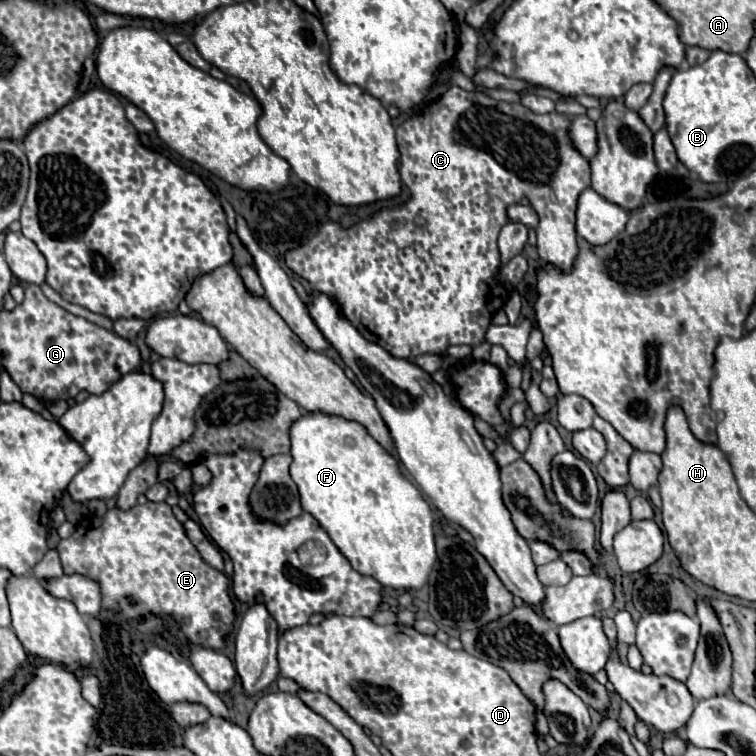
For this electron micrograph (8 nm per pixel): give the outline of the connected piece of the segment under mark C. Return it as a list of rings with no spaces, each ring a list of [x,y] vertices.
[[[452,86],[440,100],[436,100],[434,104],[426,106],[420,114],[408,118],[406,122],[402,122],[396,128],[396,144],[398,144],[398,172],[402,182],[408,186],[410,190],[410,198],[396,206],[396,208],[382,208],[378,210],[370,220],[364,220],[360,224],[354,224],[352,228],[342,230],[342,226],[338,222],[326,222],[316,238],[312,238],[312,242],[304,242],[304,246],[298,246],[296,250],[288,250],[288,254],[284,254],[286,266],[296,272],[298,276],[302,276],[304,280],[308,280],[308,284],[314,290],[320,290],[328,296],[334,296],[342,316],[370,342],[376,342],[378,346],[382,346],[384,350],[388,350],[394,358],[406,358],[412,360],[420,354],[440,354],[446,352],[448,346],[454,344],[468,344],[468,346],[478,346],[484,342],[484,334],[492,322],[492,316],[496,314],[496,310],[500,310],[506,300],[510,298],[512,288],[517,286],[527,272],[527,260],[518,255],[511,259],[506,265],[500,263],[500,250],[498,250],[498,236],[504,224],[510,222],[506,216],[506,208],[510,204],[520,202],[520,198],[528,198],[530,206],[536,210],[538,214],[538,226],[536,226],[536,240],[538,240],[538,254],[540,258],[544,258],[544,262],[552,262],[556,268],[568,272],[574,264],[574,258],[578,254],[578,244],[576,244],[576,202],[578,196],[584,188],[590,186],[590,166],[588,160],[580,156],[578,150],[572,148],[570,140],[568,140],[568,130],[570,120],[558,112],[550,112],[550,114],[534,114],[528,108],[524,108],[522,104],[510,104],[510,102],[498,102],[490,96],[482,96],[482,92],[466,92],[458,86]]]

